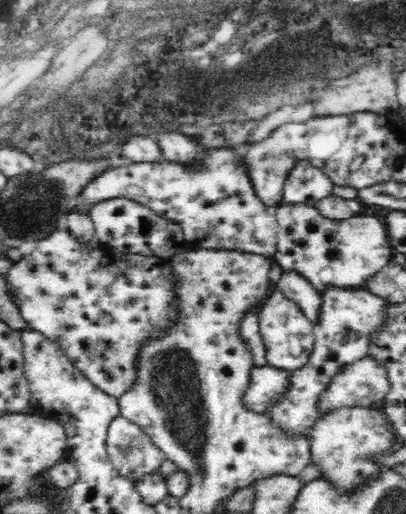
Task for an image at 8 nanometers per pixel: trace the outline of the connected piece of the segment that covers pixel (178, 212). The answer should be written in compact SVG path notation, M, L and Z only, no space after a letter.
M229 149L213 150L203 158L200 169L185 169L169 161L163 164L134 162L128 166L108 166L93 174L76 190L68 215L90 218L93 208L99 203L126 198L144 204L158 216L179 224L185 240L189 242L209 244L210 248L217 249L243 249L273 258L278 234L276 217L266 213L266 205L255 194L243 168L242 158L236 156L236 161L240 163L238 167L233 160L233 149Z

